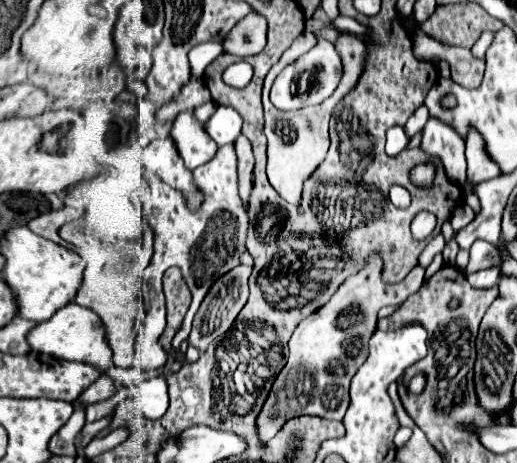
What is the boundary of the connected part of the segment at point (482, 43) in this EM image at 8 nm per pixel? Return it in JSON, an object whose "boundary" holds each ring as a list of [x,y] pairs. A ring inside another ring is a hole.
{"boundary":[[[488,32],[480,36],[480,40],[472,46],[474,58],[484,58],[484,52],[486,52],[486,48],[488,48],[488,42],[492,42],[492,36],[494,36],[494,34],[488,34]]]}

